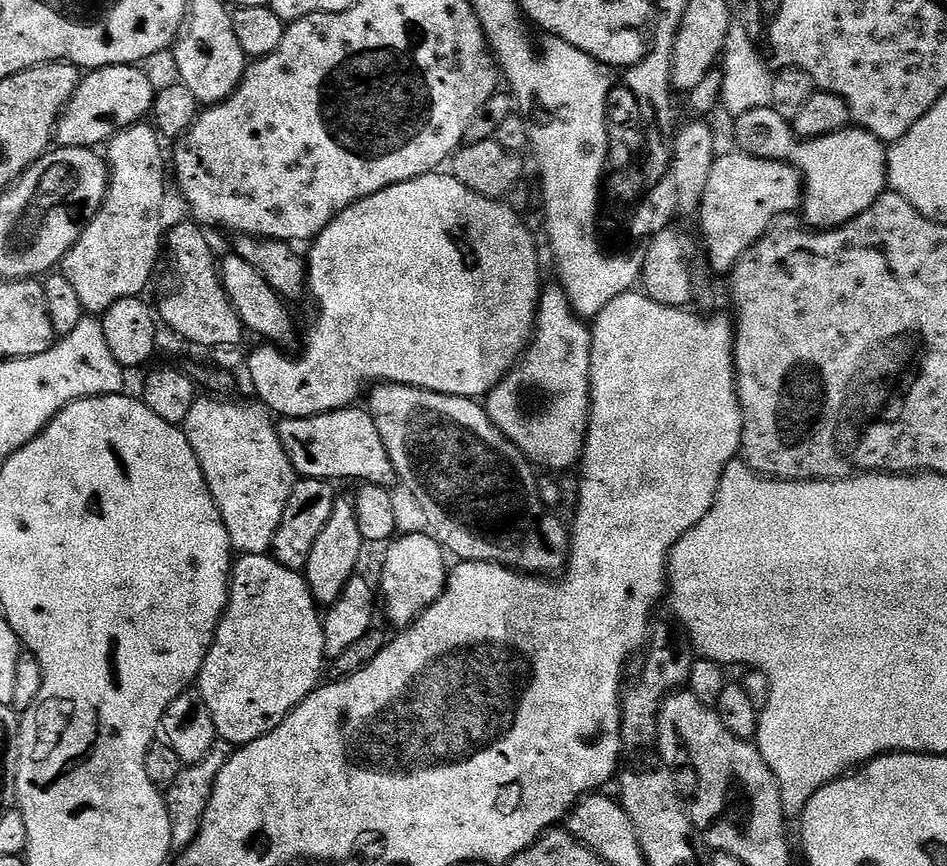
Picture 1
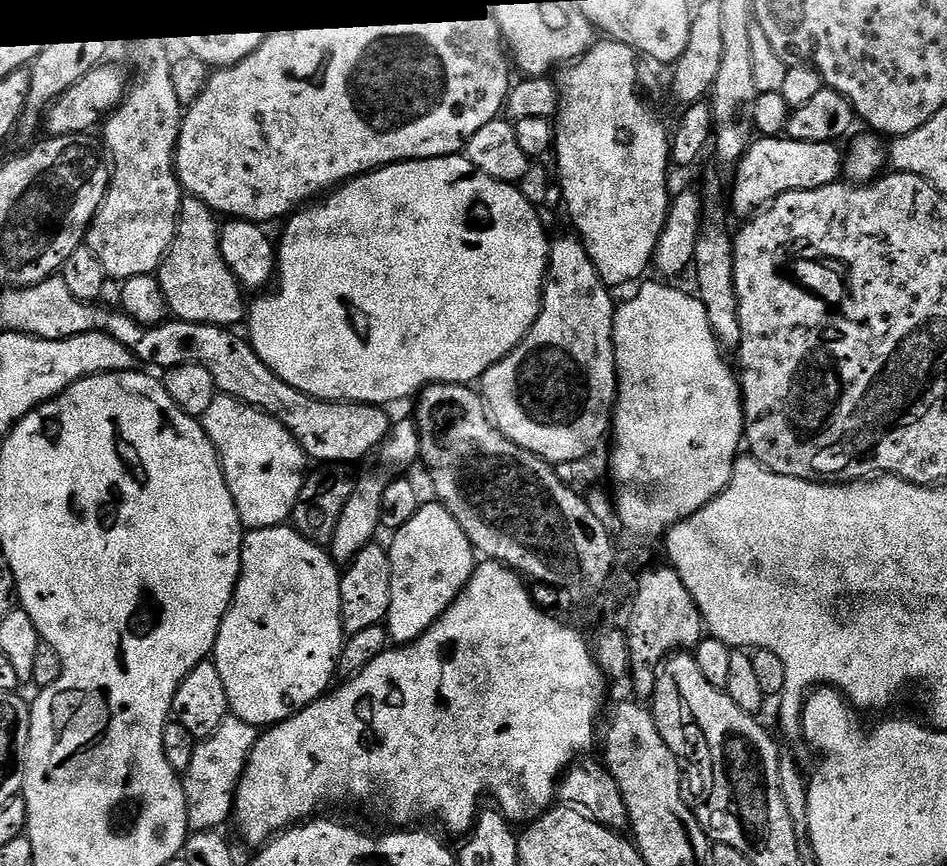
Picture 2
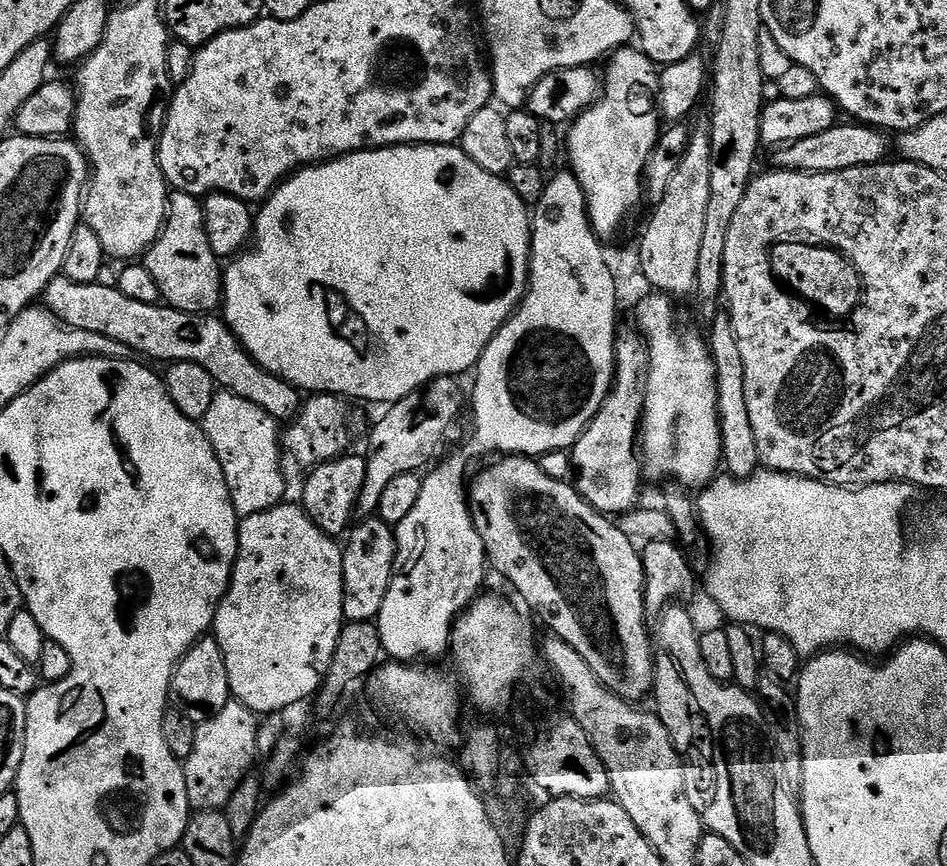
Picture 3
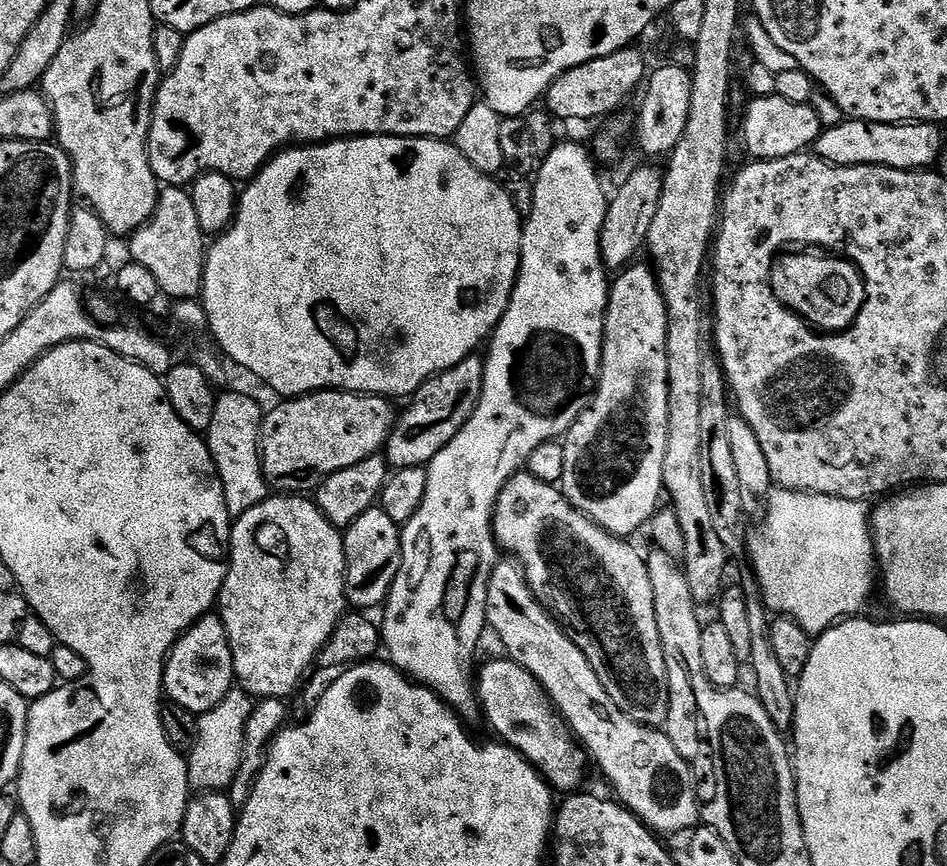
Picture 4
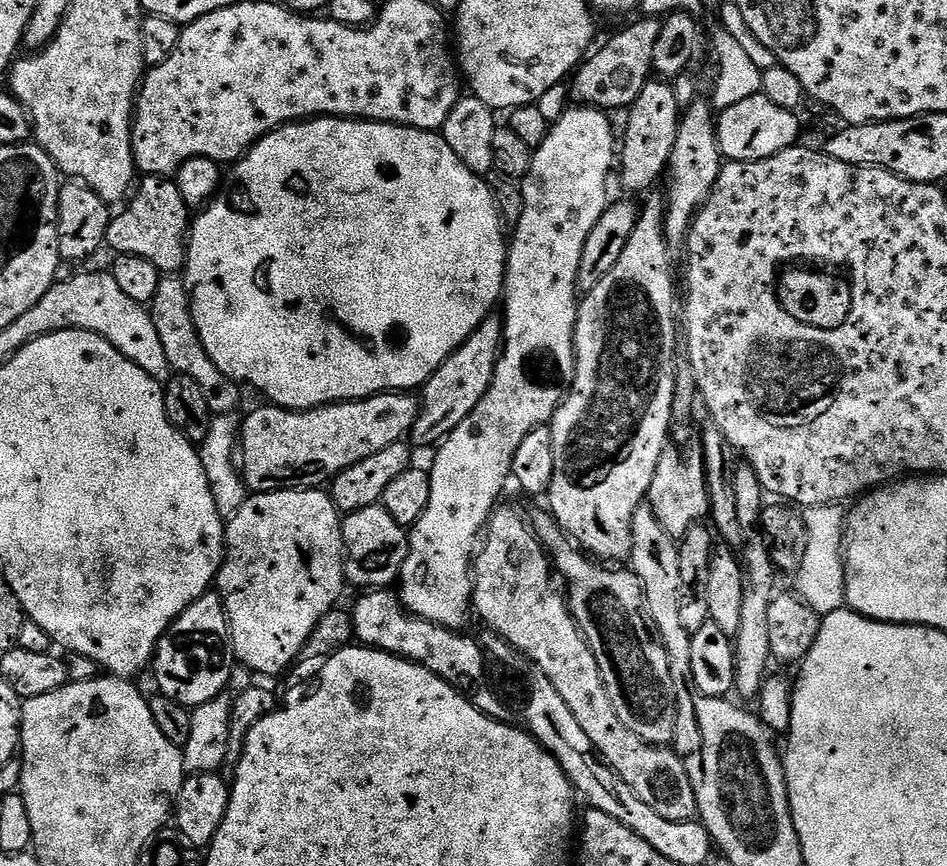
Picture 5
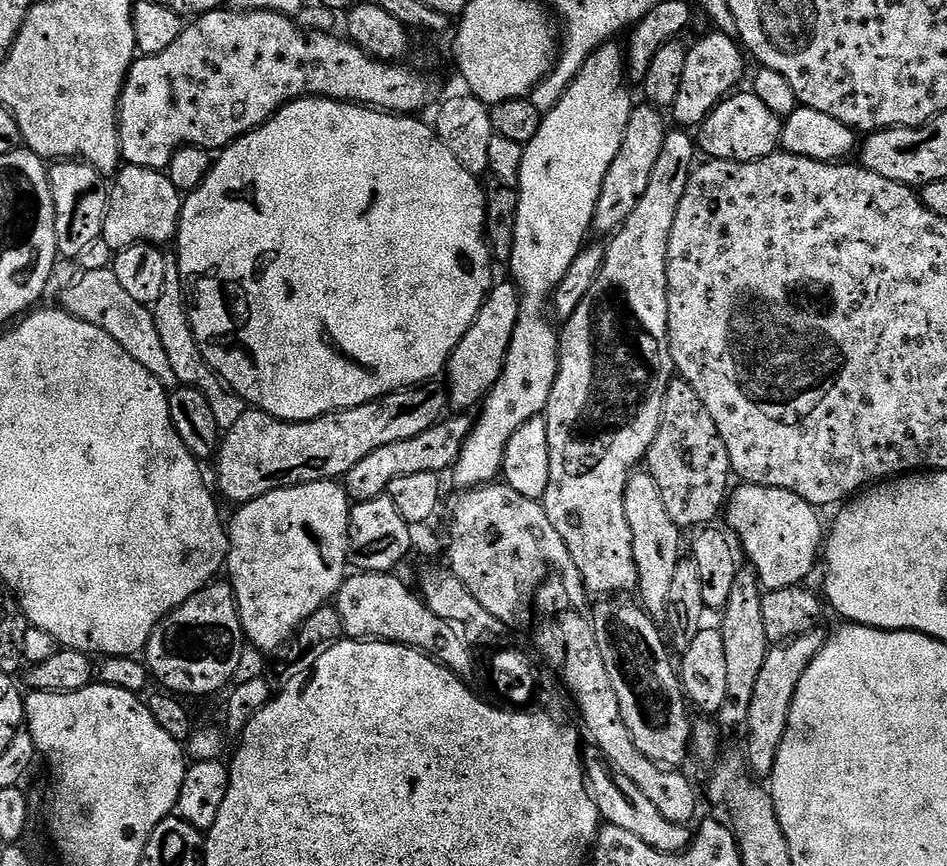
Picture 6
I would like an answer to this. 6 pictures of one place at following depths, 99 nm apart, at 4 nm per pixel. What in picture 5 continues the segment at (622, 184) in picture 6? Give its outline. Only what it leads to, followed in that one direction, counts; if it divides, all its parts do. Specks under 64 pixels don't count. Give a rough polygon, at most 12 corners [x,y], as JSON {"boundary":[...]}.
{"boundary":[[649,82],[622,132],[618,176],[644,192],[678,142],[682,105]]}

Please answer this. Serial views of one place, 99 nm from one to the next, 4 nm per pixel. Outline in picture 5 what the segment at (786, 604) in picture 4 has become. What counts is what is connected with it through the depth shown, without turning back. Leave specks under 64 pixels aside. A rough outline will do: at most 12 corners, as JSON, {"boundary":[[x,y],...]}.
{"boundary":[[840,504],[803,513],[796,576],[805,603],[829,616],[845,607]]}

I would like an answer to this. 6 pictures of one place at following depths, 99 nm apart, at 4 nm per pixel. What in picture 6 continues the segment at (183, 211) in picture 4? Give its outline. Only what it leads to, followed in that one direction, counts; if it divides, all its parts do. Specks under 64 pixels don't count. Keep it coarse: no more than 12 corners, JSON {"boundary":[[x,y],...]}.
{"boundary":[[124,164],[102,238],[113,253],[171,245],[182,194],[167,171]]}

